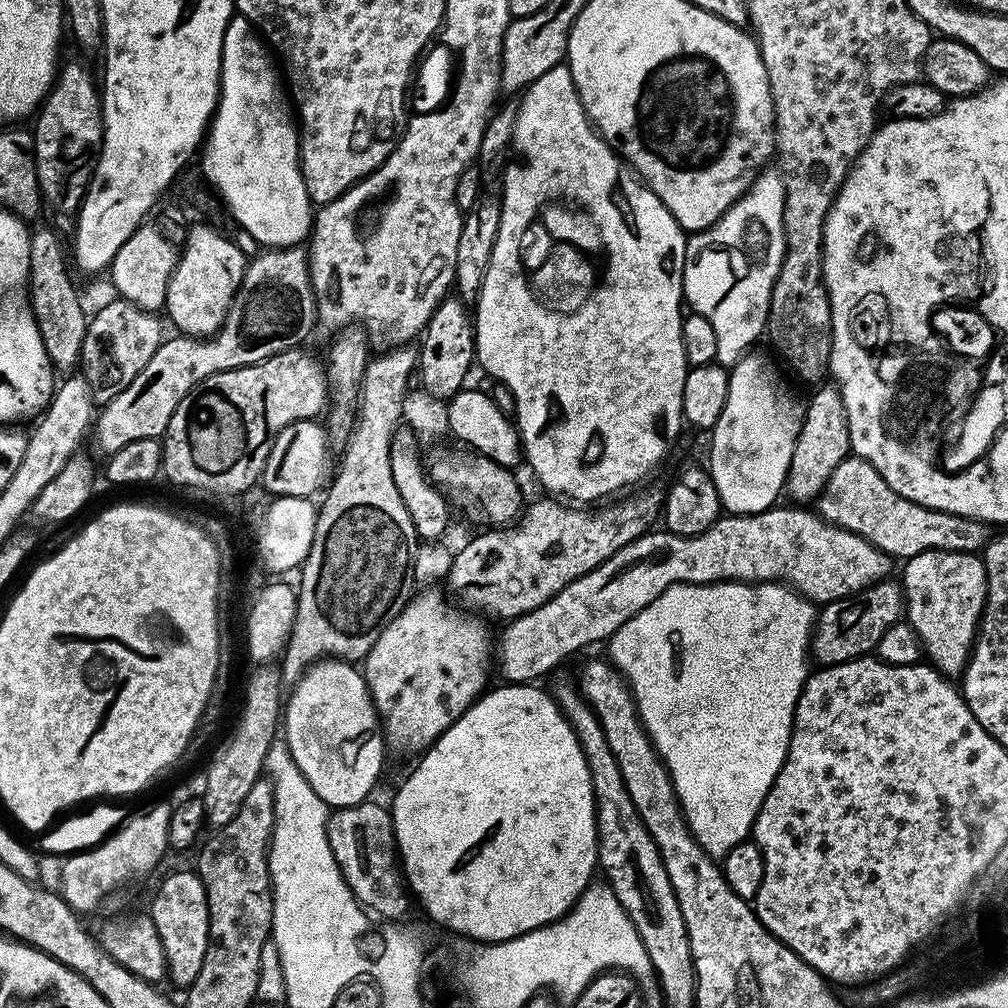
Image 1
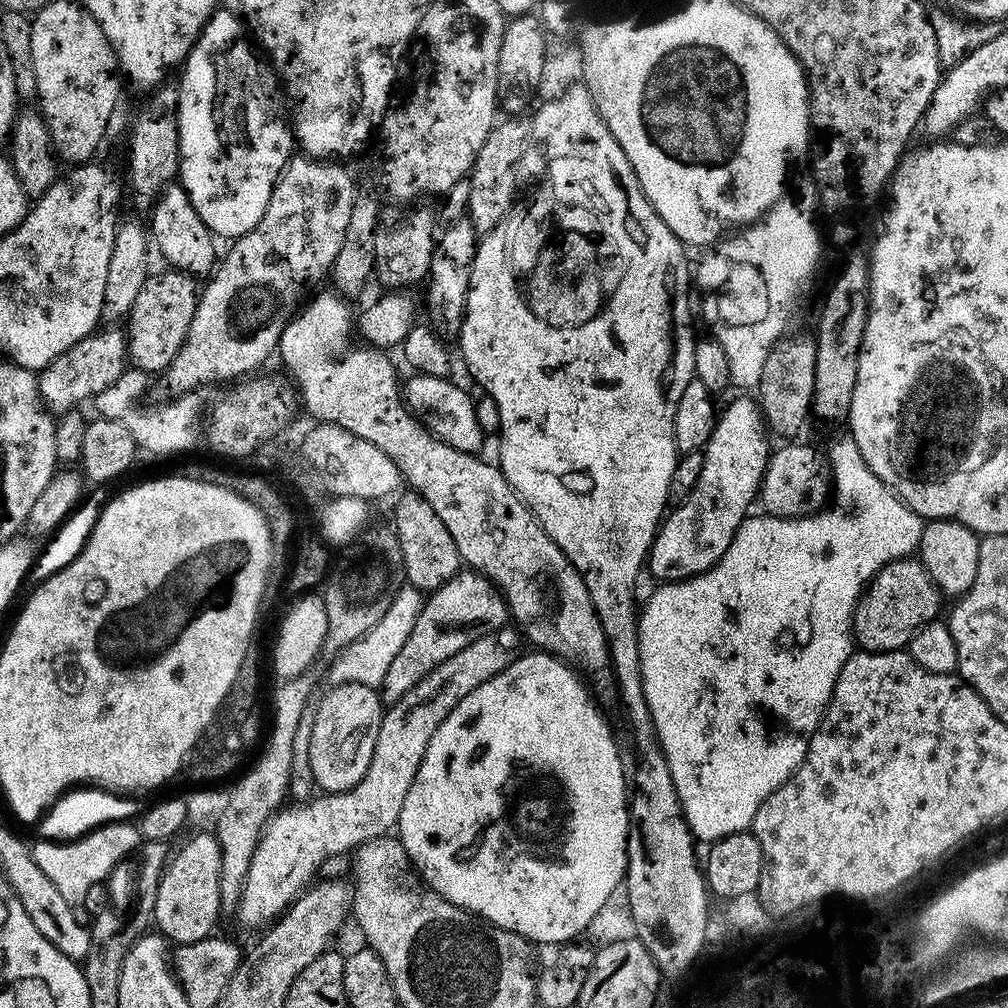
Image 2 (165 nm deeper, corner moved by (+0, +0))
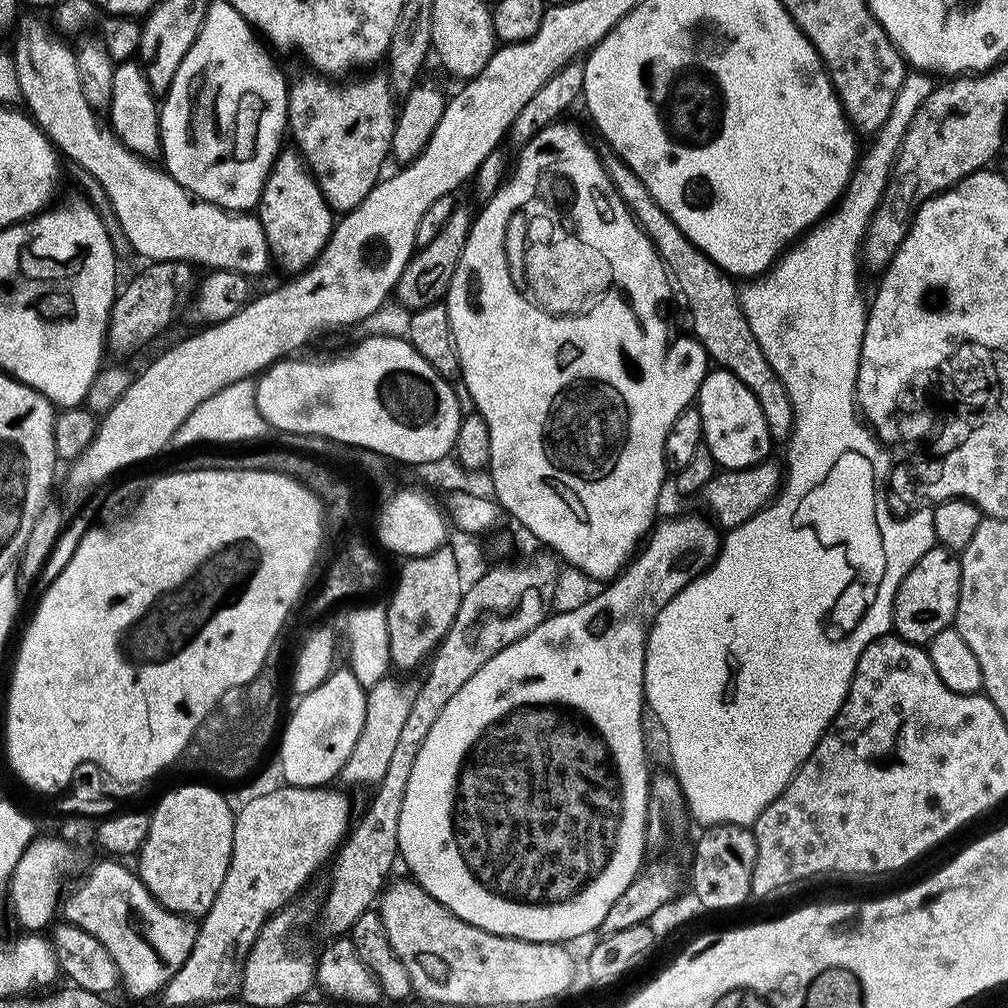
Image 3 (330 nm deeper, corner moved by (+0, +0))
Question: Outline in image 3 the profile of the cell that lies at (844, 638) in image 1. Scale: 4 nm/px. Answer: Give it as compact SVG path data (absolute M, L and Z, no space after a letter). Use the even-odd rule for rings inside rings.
M934 546L922 554L915 564L902 578L896 591L892 607L892 626L895 635L906 642L927 646L942 630L953 627L956 623L958 598L962 586L962 566L960 557L951 548Z

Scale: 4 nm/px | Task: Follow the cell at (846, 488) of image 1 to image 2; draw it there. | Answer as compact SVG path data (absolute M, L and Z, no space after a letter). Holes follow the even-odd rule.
M784 442L780 449L773 451L768 457L768 465L764 471L764 477L760 483L758 493L758 504L761 504L763 511L769 516L786 516L795 518L806 516L814 512L819 512L825 507L826 501L830 496L830 469L825 457L820 456L808 444L796 444L800 442Z

